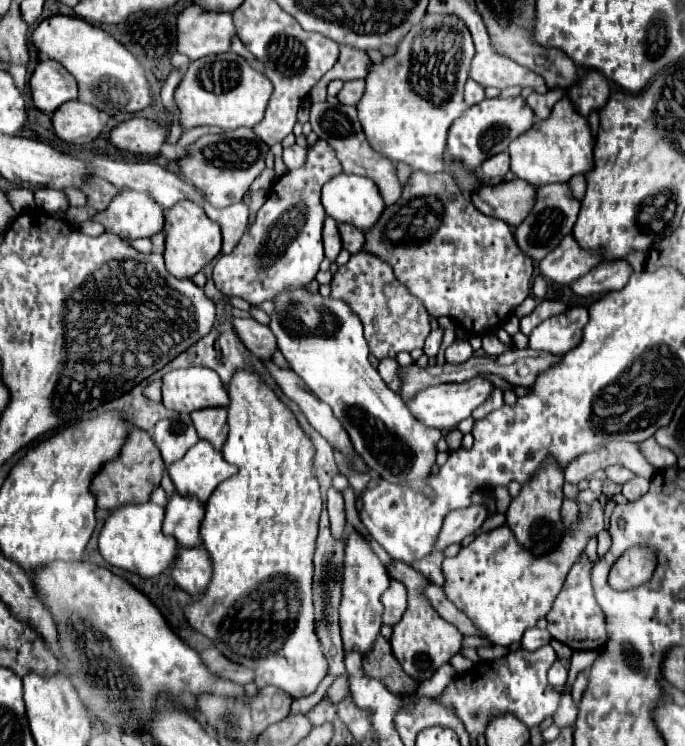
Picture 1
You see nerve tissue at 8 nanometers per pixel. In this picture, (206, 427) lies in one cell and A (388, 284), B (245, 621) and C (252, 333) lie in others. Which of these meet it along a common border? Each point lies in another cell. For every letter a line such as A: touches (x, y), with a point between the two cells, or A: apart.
A: apart
B: touches (228, 430)
C: apart

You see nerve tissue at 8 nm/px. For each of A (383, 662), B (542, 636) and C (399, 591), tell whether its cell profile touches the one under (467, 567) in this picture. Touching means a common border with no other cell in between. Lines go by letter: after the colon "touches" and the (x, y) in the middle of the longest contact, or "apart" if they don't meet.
A: apart
B: touches (525, 630)
C: apart

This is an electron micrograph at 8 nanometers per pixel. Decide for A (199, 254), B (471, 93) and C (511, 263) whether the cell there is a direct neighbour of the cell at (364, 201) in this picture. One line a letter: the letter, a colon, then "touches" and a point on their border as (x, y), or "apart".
A: apart
B: apart
C: touches (377, 220)

